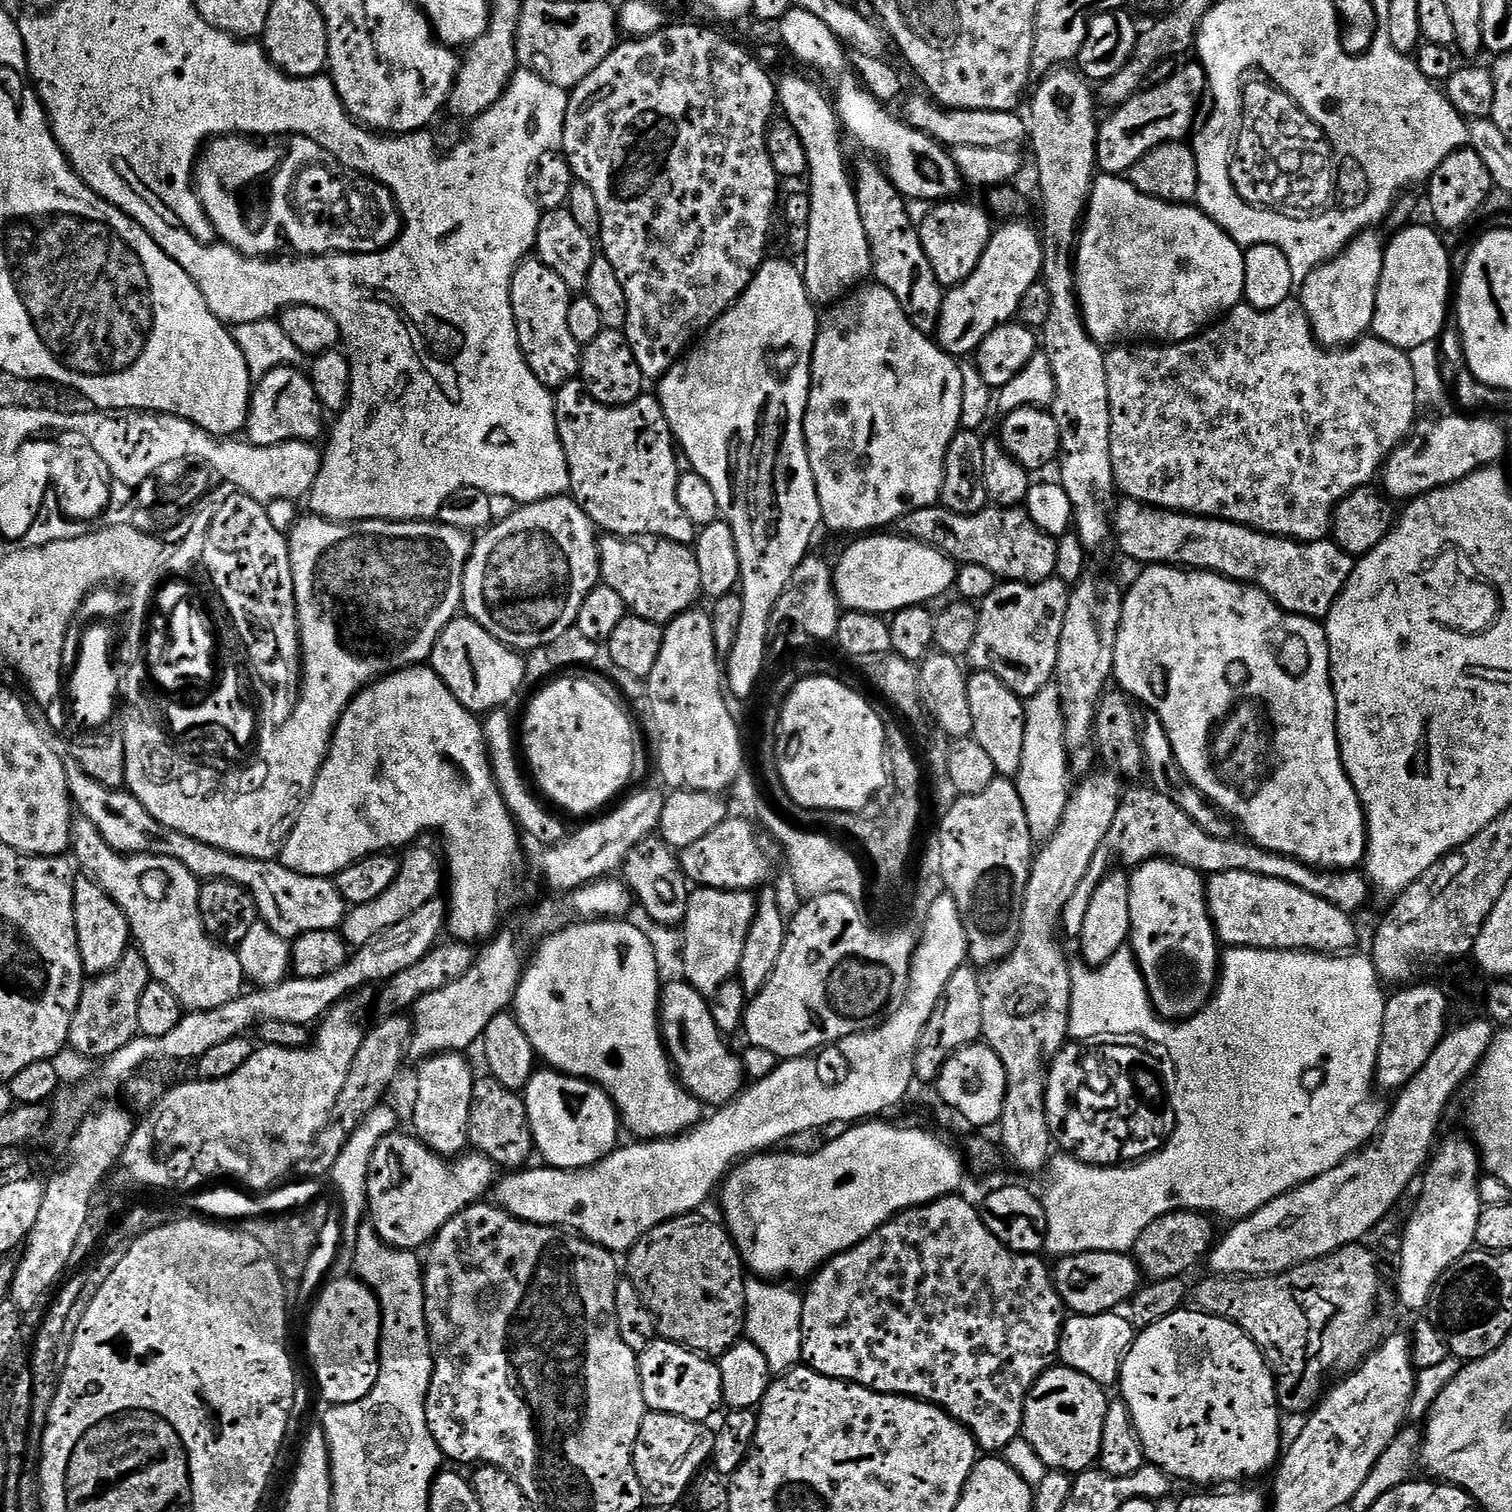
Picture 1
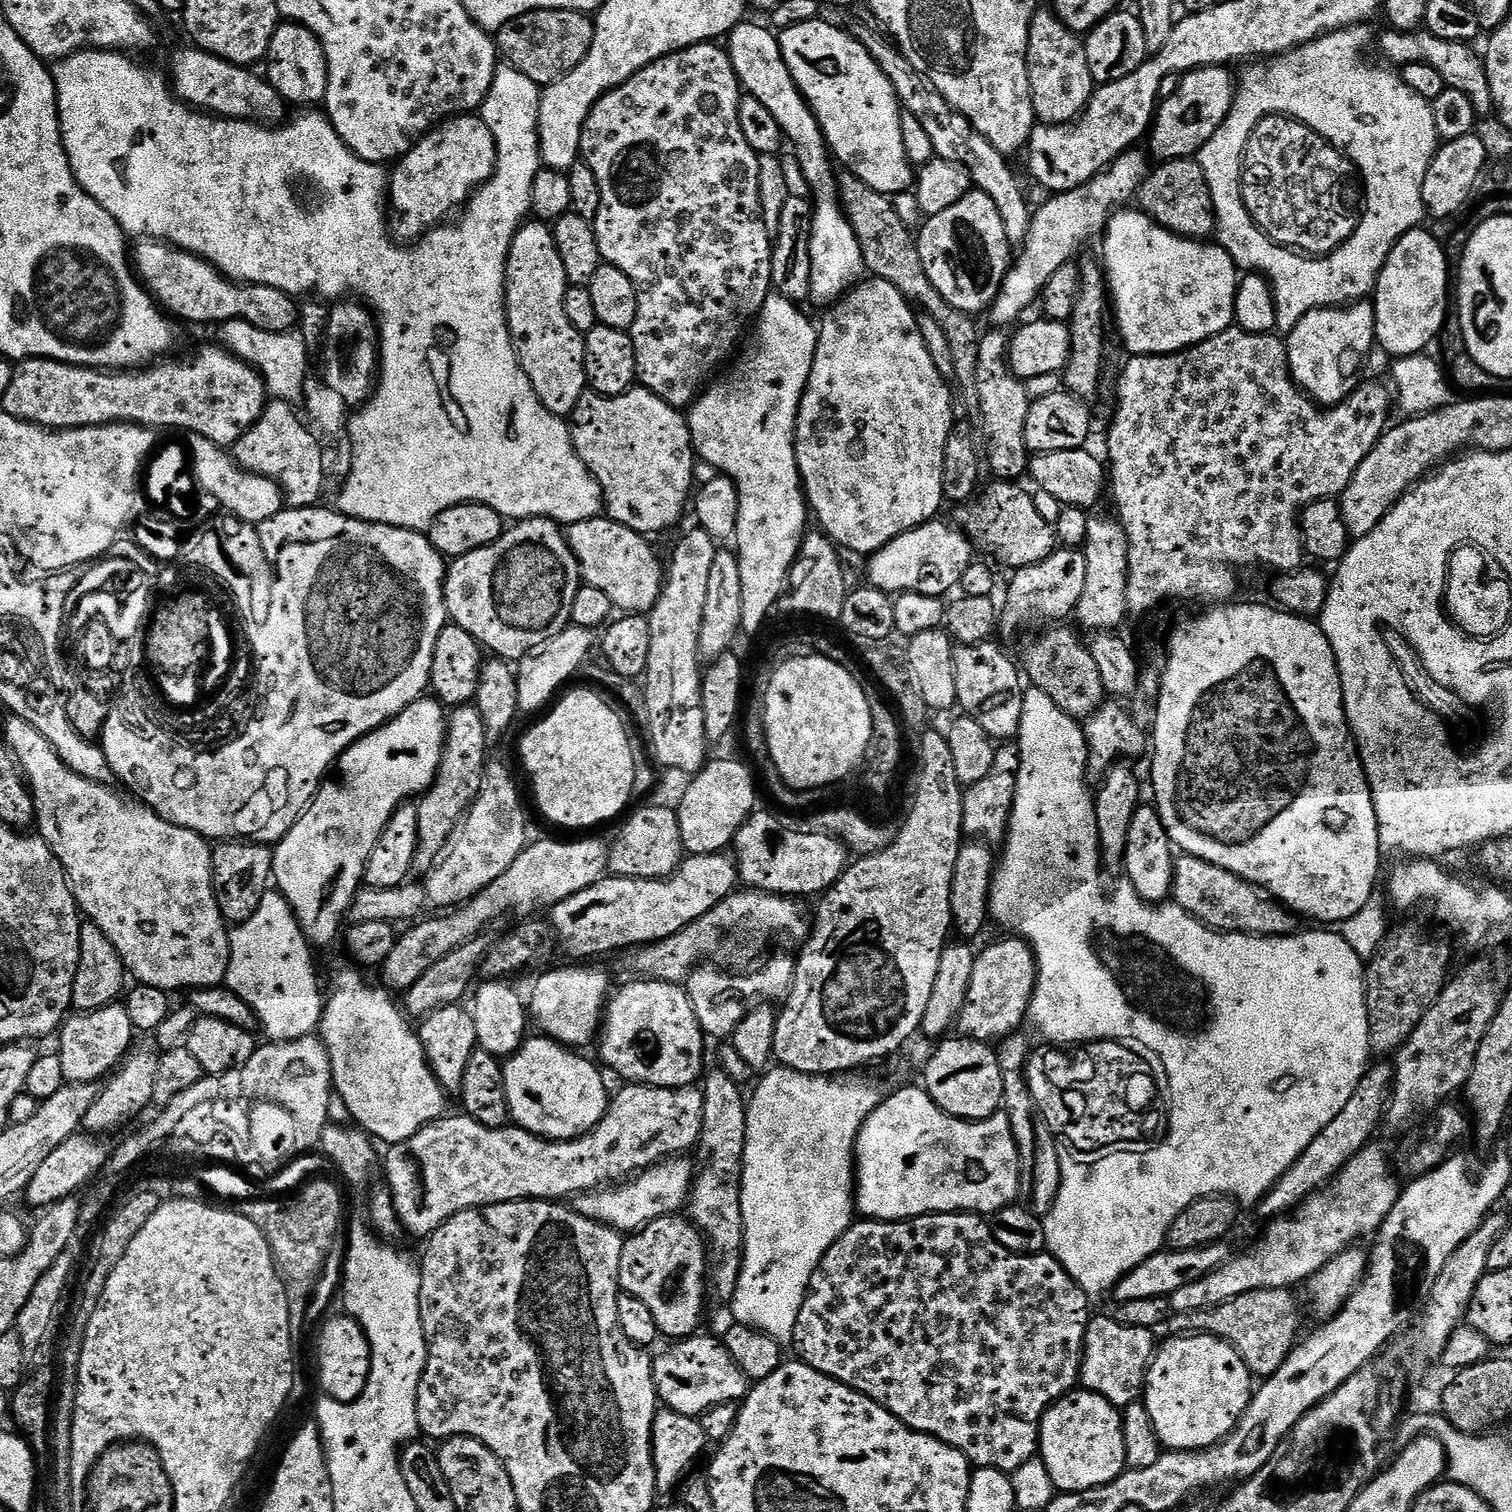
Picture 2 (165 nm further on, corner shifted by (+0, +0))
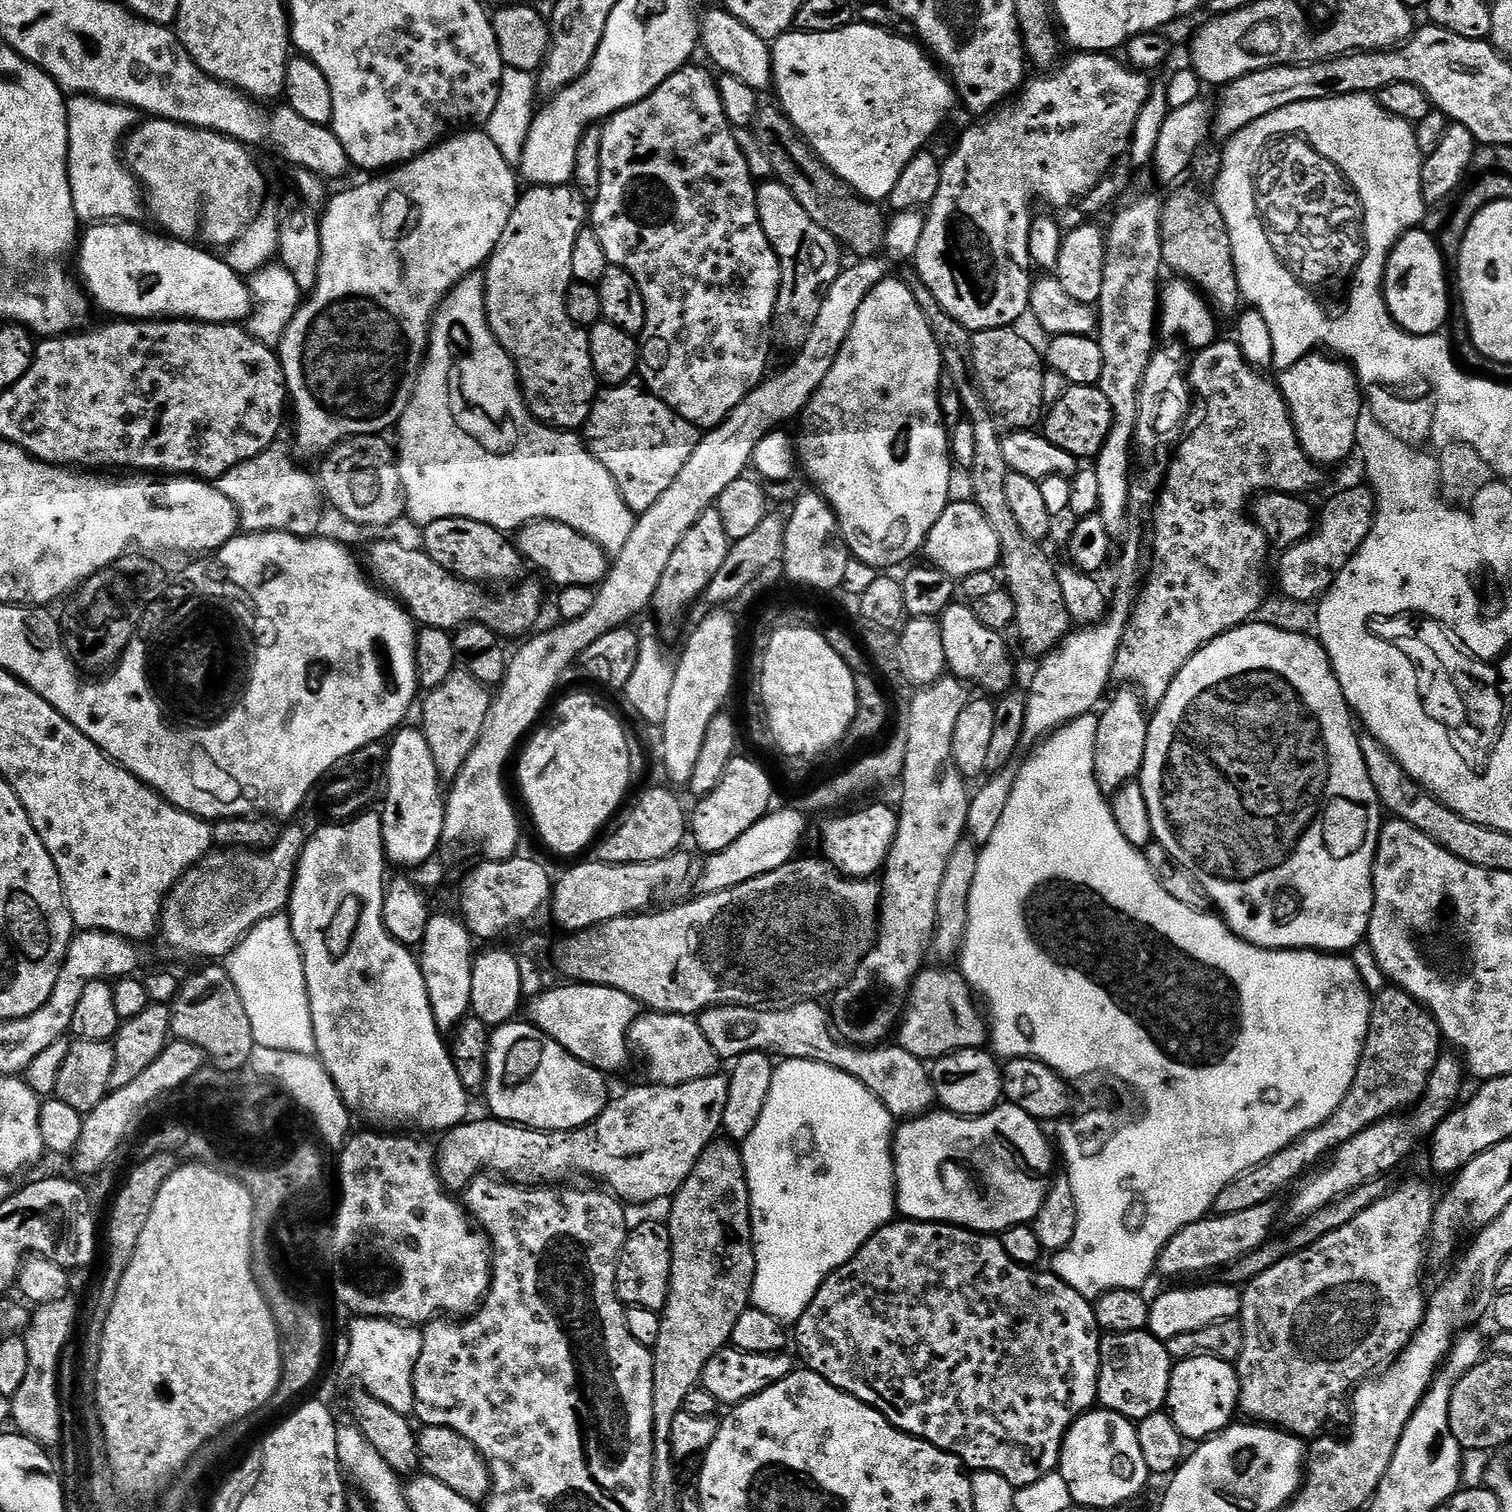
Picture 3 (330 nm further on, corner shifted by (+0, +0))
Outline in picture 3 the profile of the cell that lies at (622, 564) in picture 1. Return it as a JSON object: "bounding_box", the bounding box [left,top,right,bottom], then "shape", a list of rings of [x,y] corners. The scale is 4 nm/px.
{"bounding_box":[514,520,610,588],"shape":[[[532,520],[523,528],[519,529],[514,543],[520,549],[521,557],[528,560],[540,572],[545,572],[550,579],[560,588],[569,588],[570,586],[596,586],[607,576],[610,567],[610,557],[590,538],[586,538],[578,530],[566,526],[557,520]]]}

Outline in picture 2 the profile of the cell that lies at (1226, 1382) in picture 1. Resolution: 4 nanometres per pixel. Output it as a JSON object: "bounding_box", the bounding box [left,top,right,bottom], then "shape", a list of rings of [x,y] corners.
{"bounding_box":[1142,1336,1254,1449],"shape":[[[1174,1336],[1165,1341],[1148,1365],[1142,1403],[1165,1449],[1209,1448],[1236,1428],[1252,1401],[1254,1377],[1244,1359],[1217,1336]]]}

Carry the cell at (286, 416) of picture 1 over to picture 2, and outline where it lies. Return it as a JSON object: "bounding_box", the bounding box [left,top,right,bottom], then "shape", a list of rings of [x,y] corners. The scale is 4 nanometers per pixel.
{"bounding_box":[230,399,325,508],"shape":[[[269,399],[258,422],[254,422],[254,426],[232,445],[230,455],[245,471],[276,483],[284,493],[287,507],[310,508],[319,505],[324,496],[325,445],[304,420],[305,425],[300,421],[299,414],[292,408],[295,407],[287,400]]]}

